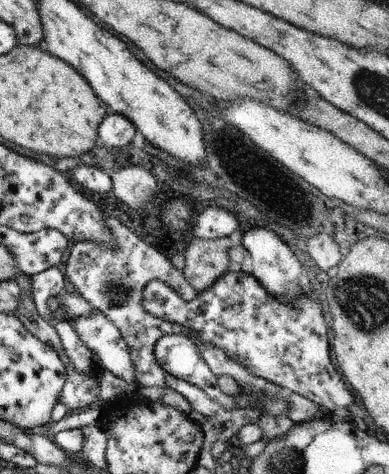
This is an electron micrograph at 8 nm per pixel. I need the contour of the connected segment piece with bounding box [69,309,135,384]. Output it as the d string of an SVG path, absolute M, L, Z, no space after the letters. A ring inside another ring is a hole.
M93 309L91 314L72 318L69 324L79 340L92 352L101 369L109 370L127 384L135 382L129 349L120 332L104 314Z

